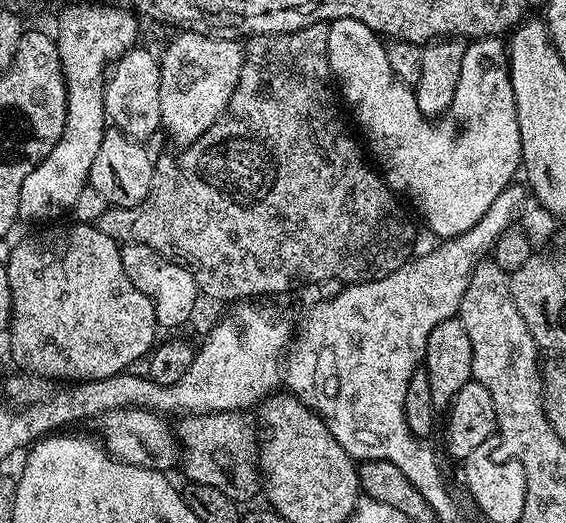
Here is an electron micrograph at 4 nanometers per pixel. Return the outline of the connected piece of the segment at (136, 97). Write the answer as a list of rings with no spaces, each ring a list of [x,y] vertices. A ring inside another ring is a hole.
[[[133,48],[121,58],[116,59],[104,83],[104,116],[115,129],[121,130],[126,136],[137,140],[148,140],[155,130],[161,129],[160,117],[162,104],[158,104],[158,88],[160,87],[160,60],[148,50]]]

